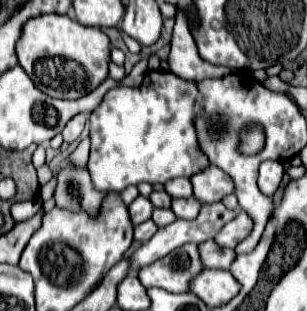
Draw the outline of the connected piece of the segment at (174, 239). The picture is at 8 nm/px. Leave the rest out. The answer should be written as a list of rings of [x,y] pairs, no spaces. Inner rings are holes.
[[[212,202],[212,204],[204,204],[200,208],[200,214],[198,218],[194,220],[174,220],[172,224],[168,224],[166,228],[158,228],[158,232],[148,240],[144,242],[134,254],[132,254],[132,272],[138,272],[142,266],[148,266],[152,262],[156,262],[158,258],[166,256],[168,252],[172,252],[174,248],[178,248],[180,244],[188,244],[188,242],[194,242],[194,244],[200,244],[204,240],[212,240],[216,236],[216,232],[226,224],[230,222],[232,218],[236,216],[236,210],[228,210],[222,202]]]

